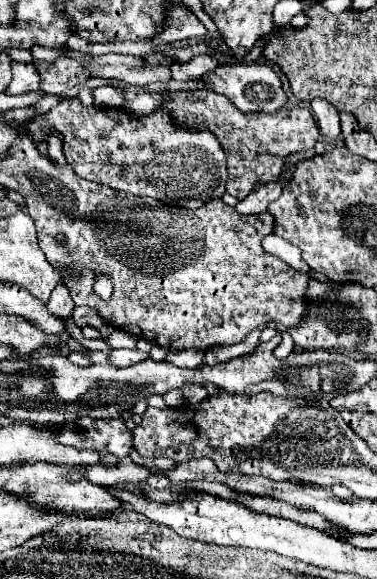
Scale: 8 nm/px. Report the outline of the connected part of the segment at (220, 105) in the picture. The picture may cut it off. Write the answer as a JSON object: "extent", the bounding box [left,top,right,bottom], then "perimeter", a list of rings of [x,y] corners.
{"extent":[164,91,318,199],"perimeter":[[[214,91],[194,93],[172,93],[164,95],[164,109],[176,119],[176,123],[194,129],[210,129],[218,137],[226,161],[228,161],[228,183],[226,191],[238,199],[244,199],[254,183],[276,181],[284,169],[284,159],[292,153],[304,153],[316,145],[318,127],[312,113],[304,107],[282,109],[276,113],[242,113],[230,99]]]}

